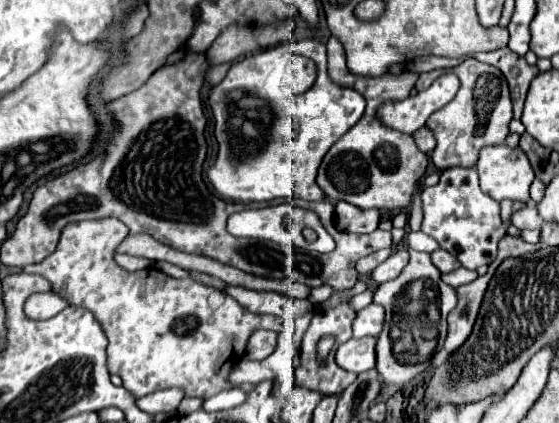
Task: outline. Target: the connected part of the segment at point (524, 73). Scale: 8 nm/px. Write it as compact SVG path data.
M501 47L501 49L489 51L489 53L475 53L475 55L469 55L469 57L475 57L477 61L483 61L483 63L489 63L489 65L501 69L501 73L505 75L509 89L511 89L513 117L521 119L523 101L525 101L529 83L539 73L539 69L535 65L529 65L525 61L525 57L513 53L509 47Z

